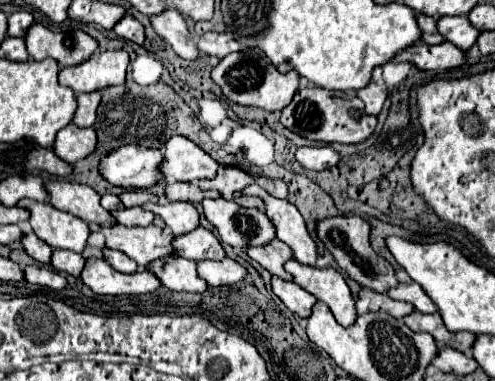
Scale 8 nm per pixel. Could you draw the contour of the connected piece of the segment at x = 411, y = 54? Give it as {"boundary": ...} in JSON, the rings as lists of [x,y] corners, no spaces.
{"boundary":[[[418,42],[406,48],[406,52],[398,52],[398,56],[394,56],[394,62],[410,62],[420,70],[448,70],[464,64],[464,52],[450,42],[436,46]]]}

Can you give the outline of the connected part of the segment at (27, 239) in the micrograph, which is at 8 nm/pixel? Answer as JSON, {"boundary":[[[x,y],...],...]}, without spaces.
{"boundary":[[[34,232],[24,234],[22,246],[24,246],[24,250],[28,252],[28,256],[32,256],[34,260],[38,260],[38,262],[42,262],[42,264],[50,264],[52,248],[50,248],[44,240],[38,240],[38,236],[34,236]]]}

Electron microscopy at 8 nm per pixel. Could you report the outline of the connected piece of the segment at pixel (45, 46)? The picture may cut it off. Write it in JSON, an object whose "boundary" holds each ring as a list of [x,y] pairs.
{"boundary":[[[32,24],[26,32],[26,46],[34,60],[54,58],[64,68],[86,62],[98,48],[98,42],[82,30],[52,32],[42,24]]]}

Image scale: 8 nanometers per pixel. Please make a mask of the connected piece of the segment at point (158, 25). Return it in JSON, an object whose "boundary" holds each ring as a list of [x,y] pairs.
{"boundary":[[[166,8],[166,12],[162,12],[158,16],[150,16],[150,24],[152,24],[154,32],[160,38],[164,38],[178,56],[182,56],[186,60],[196,60],[200,56],[196,44],[188,44],[188,28],[178,10]]]}

